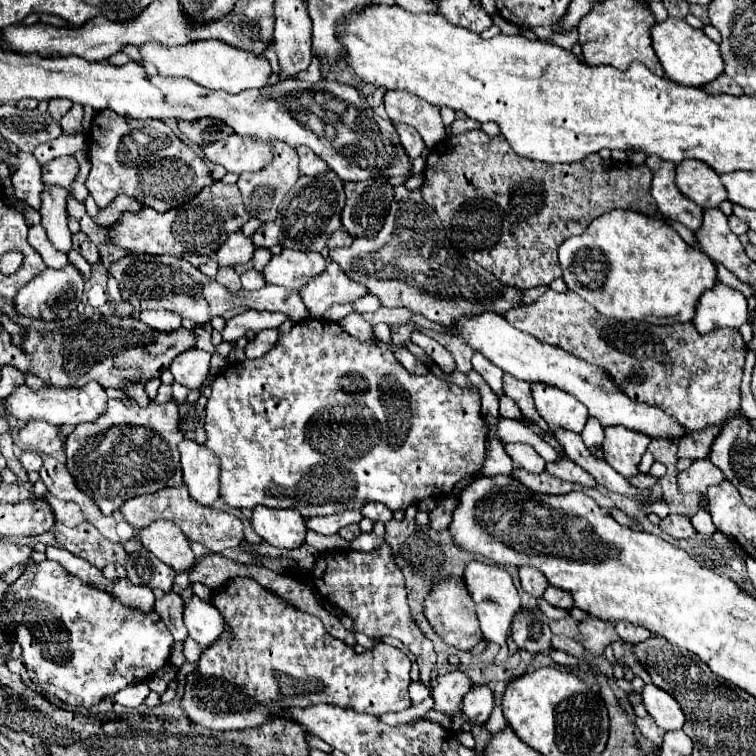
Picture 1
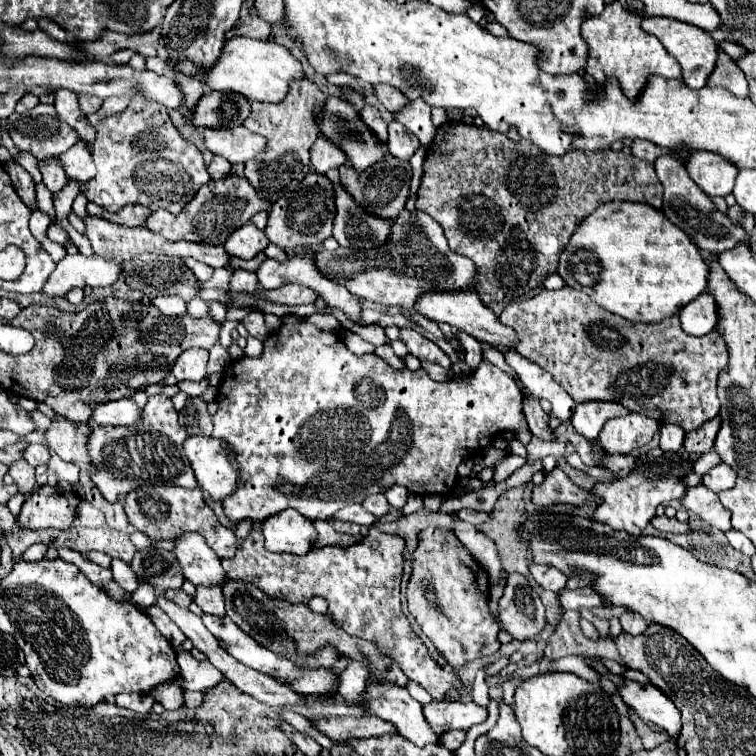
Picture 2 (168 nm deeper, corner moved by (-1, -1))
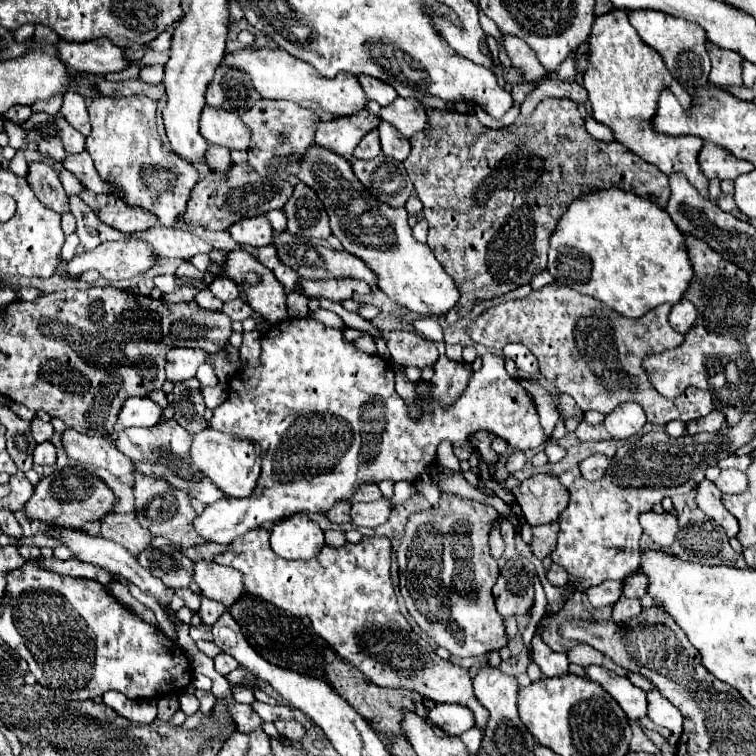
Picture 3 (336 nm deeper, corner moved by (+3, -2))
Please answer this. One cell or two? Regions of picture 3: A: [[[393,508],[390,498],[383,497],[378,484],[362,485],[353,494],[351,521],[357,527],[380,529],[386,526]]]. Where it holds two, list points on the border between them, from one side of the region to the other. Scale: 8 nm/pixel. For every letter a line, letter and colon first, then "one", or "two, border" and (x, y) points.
A: two, border (383, 497), (367, 502), (352, 502)

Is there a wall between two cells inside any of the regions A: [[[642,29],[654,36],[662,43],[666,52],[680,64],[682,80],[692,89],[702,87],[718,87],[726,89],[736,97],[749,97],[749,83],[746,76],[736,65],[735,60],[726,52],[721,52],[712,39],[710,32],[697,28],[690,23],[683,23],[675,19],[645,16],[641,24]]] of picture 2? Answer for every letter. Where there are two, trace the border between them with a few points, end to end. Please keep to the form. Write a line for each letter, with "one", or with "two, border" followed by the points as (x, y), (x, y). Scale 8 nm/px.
A: two, border (720, 51), (715, 60), (714, 68), (707, 78), (707, 85)

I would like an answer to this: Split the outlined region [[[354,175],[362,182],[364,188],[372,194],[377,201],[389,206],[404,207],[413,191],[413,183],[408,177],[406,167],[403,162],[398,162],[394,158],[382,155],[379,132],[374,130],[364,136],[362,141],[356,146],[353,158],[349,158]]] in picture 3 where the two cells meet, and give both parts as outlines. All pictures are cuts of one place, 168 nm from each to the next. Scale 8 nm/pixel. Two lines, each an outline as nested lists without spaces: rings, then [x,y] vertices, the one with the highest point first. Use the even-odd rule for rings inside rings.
[[[374,130],[362,138],[362,141],[354,150],[353,157],[361,160],[371,160],[372,158],[377,158],[380,153],[379,132]]]
[[[380,153],[377,158],[349,158],[354,175],[377,201],[389,206],[404,207],[413,191],[403,162]]]

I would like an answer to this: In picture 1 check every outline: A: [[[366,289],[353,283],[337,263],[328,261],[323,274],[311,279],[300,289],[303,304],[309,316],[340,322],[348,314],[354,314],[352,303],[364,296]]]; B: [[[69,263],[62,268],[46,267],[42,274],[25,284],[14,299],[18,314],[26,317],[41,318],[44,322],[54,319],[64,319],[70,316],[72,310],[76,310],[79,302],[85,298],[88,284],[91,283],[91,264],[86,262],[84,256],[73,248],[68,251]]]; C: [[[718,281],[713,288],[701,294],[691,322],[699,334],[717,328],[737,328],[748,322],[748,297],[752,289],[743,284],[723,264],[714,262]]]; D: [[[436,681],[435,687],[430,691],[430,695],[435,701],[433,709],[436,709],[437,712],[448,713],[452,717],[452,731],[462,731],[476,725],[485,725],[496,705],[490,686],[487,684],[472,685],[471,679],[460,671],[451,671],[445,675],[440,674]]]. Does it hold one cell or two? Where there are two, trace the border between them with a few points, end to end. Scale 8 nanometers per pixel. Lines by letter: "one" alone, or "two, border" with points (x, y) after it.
A: two, border (351, 303), (348, 301), (345, 303), (335, 303), (323, 313), (323, 316)
B: two, border (69, 262), (79, 272), (88, 283)
C: two, border (718, 281), (740, 290), (747, 297)
D: two, border (472, 685), (462, 697), (458, 710), (465, 727)

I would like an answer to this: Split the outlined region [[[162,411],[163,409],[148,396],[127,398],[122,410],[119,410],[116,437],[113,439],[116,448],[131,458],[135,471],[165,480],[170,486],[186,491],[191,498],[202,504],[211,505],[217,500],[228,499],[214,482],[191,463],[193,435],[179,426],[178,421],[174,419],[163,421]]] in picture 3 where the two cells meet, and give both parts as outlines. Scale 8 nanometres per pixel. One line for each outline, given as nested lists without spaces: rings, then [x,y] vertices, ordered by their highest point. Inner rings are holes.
[[[148,396],[127,398],[119,410],[117,428],[151,428],[162,422],[162,411]]]
[[[174,419],[162,420],[151,428],[116,428],[116,437],[113,439],[116,448],[131,458],[135,471],[165,480],[170,486],[186,491],[191,498],[195,498],[205,505],[215,504],[217,500],[228,499],[229,497],[222,493],[222,490],[219,490],[214,482],[211,482],[191,463],[192,440],[193,435],[179,426],[178,421]]]

